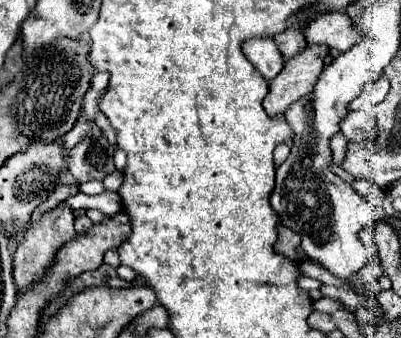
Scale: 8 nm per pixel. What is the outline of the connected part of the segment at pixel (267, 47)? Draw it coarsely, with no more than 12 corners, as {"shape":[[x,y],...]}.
{"shape":[[273,38],[247,40],[247,60],[273,80],[283,68],[283,56]]}

